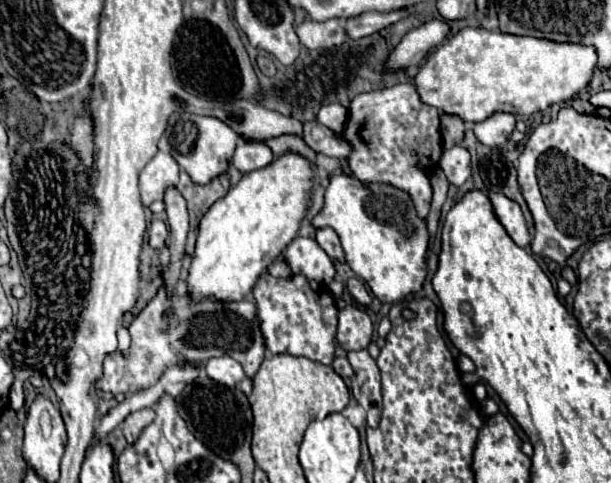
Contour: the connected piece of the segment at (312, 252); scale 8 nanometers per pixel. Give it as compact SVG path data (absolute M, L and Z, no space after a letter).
M296 237L286 249L286 261L292 273L302 273L308 279L324 281L326 285L334 281L336 267L328 253L310 237Z

